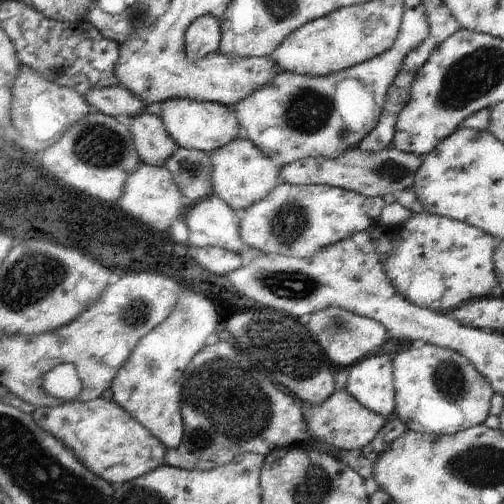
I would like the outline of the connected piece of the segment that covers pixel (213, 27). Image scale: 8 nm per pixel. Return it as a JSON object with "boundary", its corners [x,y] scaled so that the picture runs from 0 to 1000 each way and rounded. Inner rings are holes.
{"boundary":[[[403,30],[373,52],[367,97],[377,119],[431,107],[442,75],[438,40],[423,30]]]}

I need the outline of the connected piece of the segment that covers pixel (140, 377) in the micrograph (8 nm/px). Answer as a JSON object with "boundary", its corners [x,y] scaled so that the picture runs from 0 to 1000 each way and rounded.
{"boundary":[[[365,571],[337,629],[282,671],[224,752],[222,796],[333,891],[353,891],[365,871],[355,766],[361,738],[381,710],[435,665],[433,627],[413,591]]]}

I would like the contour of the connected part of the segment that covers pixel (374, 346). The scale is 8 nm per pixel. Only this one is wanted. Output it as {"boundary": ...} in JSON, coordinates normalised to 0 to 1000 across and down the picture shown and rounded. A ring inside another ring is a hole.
{"boundary":[[[653,609],[621,621],[605,651],[617,665],[627,667],[625,679],[641,690],[665,732],[690,730],[716,712],[748,700],[766,679],[768,657],[758,643],[673,609]],[[667,661],[675,661],[675,669],[659,671]]]}

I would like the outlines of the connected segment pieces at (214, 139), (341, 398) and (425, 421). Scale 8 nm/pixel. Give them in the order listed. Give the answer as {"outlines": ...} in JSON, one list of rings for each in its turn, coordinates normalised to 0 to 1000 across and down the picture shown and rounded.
{"outlines":[[[[345,194],[294,208],[288,218],[296,226],[313,230],[327,262],[353,292],[365,296],[417,306],[470,272],[482,272],[484,266],[472,248],[464,214],[431,204]]],[[[667,774],[649,798],[637,806],[617,808],[619,825],[605,827],[613,861],[631,875],[651,881],[675,895],[722,891],[742,873],[746,861],[768,841],[770,829],[744,821],[716,806],[685,774]]],[[[829,681],[802,698],[790,698],[776,722],[784,772],[780,827],[788,827],[813,855],[901,863],[917,853],[958,843],[972,823],[980,778],[917,702],[895,692]]]]}

